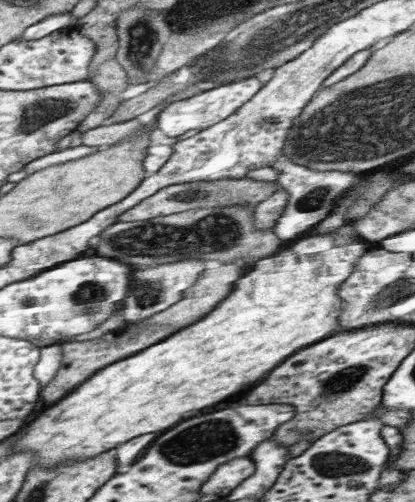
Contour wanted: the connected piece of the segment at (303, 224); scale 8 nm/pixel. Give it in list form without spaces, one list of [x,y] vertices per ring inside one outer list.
[[[284,158],[276,160],[272,167],[280,171],[276,180],[282,185],[282,189],[288,191],[286,208],[284,208],[282,216],[273,226],[273,231],[280,240],[294,240],[294,238],[302,237],[302,232],[306,234],[308,230],[313,230],[312,226],[322,222],[330,214],[330,210],[335,208],[336,200],[348,188],[356,186],[362,180],[362,176],[352,174],[352,172],[316,170]]]

